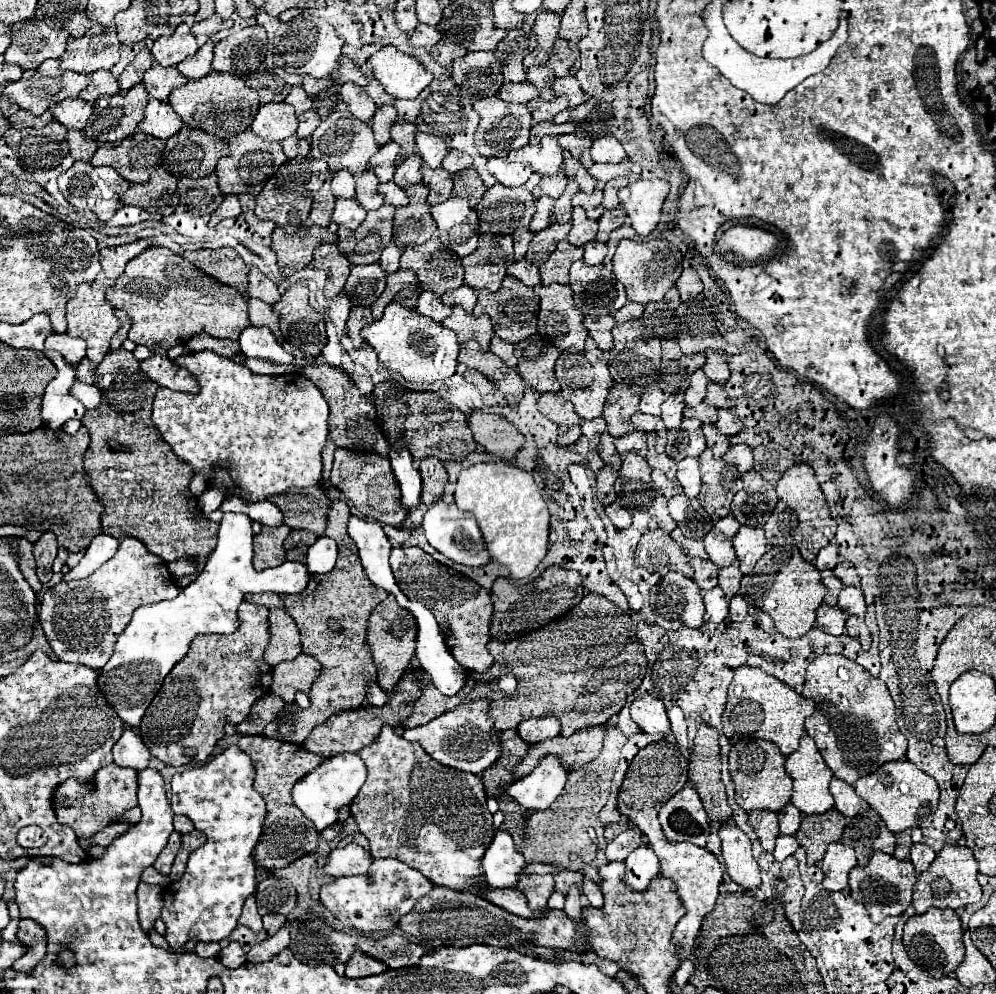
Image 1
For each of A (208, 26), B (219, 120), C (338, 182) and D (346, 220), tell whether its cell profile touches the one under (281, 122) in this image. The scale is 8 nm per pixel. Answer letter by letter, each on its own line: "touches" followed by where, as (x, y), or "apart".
A: apart
B: touches (255, 115)
C: apart
D: apart

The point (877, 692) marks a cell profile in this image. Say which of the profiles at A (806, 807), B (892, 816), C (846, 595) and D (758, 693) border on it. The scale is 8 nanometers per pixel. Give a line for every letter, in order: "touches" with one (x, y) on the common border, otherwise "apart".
A: touches (820, 753)
B: touches (875, 770)
C: apart
D: touches (812, 713)

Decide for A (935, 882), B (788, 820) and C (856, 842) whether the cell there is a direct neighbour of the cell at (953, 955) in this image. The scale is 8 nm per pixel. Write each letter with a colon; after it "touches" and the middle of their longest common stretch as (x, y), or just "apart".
A: touches (936, 907)
B: apart
C: apart

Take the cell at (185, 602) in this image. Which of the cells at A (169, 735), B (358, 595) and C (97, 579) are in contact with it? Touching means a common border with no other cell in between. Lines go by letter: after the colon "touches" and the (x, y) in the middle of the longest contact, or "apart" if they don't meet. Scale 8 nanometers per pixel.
A: touches (187, 652)
B: touches (297, 592)
C: touches (129, 622)

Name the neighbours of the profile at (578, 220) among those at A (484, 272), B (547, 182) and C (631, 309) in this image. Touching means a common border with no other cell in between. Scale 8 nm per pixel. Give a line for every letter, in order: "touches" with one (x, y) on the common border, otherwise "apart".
A: apart
B: apart
C: apart

